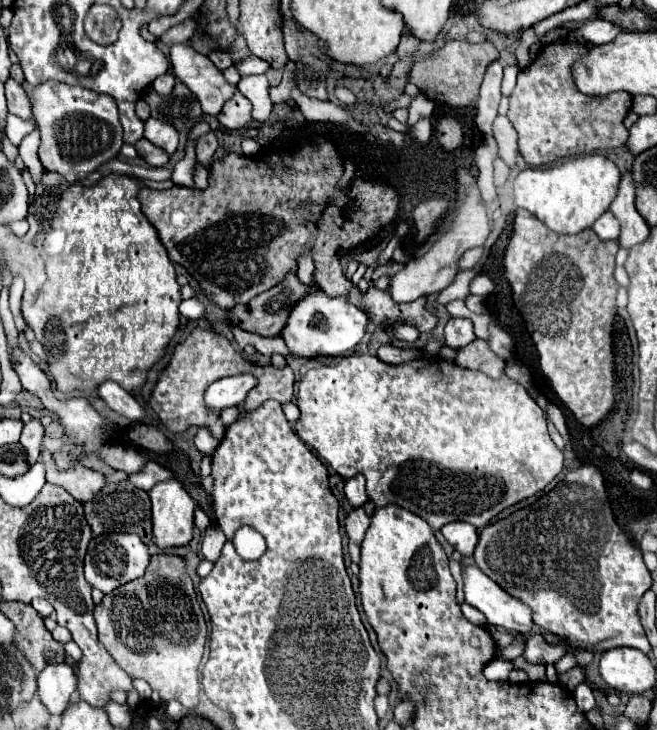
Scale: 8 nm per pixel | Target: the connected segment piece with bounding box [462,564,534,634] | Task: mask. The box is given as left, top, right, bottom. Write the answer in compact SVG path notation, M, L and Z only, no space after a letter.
M476 564L462 568L464 600L478 608L488 624L504 628L508 632L526 634L532 630L532 612L518 598L506 594L494 580L490 580Z

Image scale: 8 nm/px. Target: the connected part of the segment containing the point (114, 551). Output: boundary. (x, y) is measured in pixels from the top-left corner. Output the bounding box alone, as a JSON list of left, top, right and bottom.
[84,532,150,594]

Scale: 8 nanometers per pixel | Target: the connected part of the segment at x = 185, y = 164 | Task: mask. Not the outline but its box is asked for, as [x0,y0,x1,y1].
[171,146,196,188]

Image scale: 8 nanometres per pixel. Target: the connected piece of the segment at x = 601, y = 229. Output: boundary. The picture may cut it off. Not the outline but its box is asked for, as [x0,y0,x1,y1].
[592,212,620,240]

